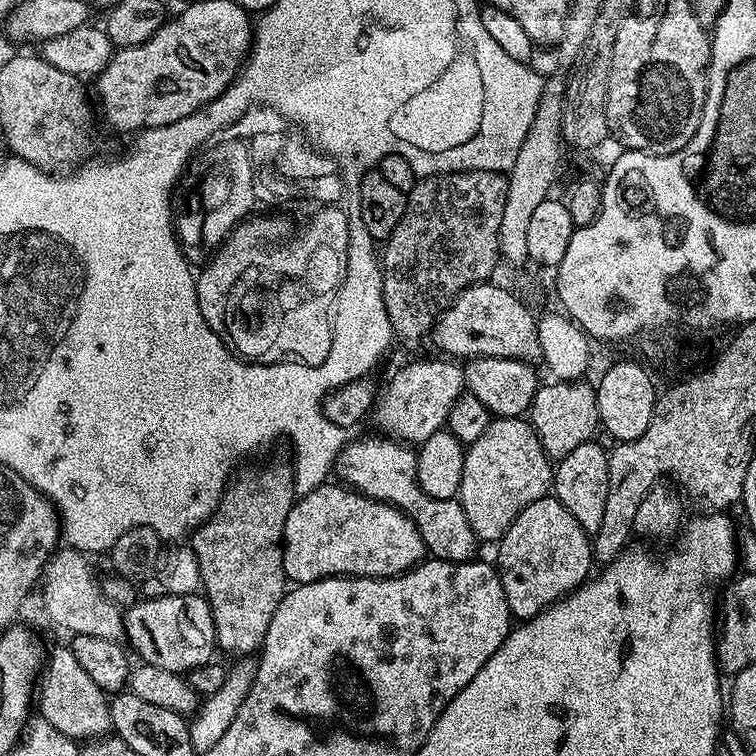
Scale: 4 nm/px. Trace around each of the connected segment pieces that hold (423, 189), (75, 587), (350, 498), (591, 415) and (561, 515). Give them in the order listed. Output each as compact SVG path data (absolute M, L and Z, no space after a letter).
M464 171L464 172L448 172L442 175L425 176L417 179L415 186L412 187L407 195L406 211L402 216L402 221L398 222L392 234L385 241L381 267L384 269L383 274L383 301L386 302L387 317L390 318L393 335L400 341L406 342L410 346L420 343L428 334L433 331L436 320L439 319L441 313L448 308L459 292L463 292L470 285L485 283L489 281L498 262L500 263L500 230L502 224L503 207L505 206L506 194L508 193L508 178L505 173L496 171Z
M71 546L61 547L49 559L42 573L44 608L48 611L49 618L72 636L90 634L94 638L119 641L124 636L121 609L104 595L101 581L96 581L88 560L87 555L77 552Z
M336 482L307 491L293 504L284 523L284 575L289 581L309 584L330 576L400 576L425 559L418 526L393 504L370 500Z
M548 382L541 383L540 389L530 409L530 423L540 436L544 453L558 462L570 450L589 443L601 427L596 401L596 389L585 382Z
M555 495L543 496L538 502L530 502L514 518L514 522L504 532L504 536L498 542L500 553L497 554L495 563L498 565L502 590L506 590L506 602L510 606L513 617L523 622L537 616L551 604L564 599L569 592L576 591L585 580L589 579L591 568L594 568L594 544L589 533L578 526L574 514L562 506L562 502Z

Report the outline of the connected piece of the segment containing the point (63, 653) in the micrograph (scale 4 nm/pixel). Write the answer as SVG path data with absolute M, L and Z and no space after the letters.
M71 647L56 648L46 656L38 676L38 704L39 700L39 715L50 722L54 730L77 742L87 742L112 732L109 697L101 688L94 686L90 674L78 666L78 658L74 658Z

